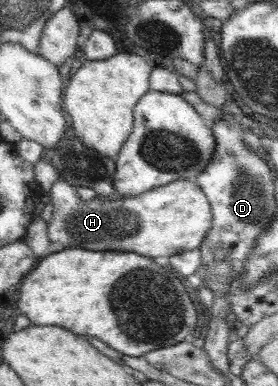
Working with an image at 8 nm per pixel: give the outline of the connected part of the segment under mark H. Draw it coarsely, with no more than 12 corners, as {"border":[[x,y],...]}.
{"border":[[192,181],[120,200],[50,189],[47,238],[149,259],[199,249],[213,213]]}

